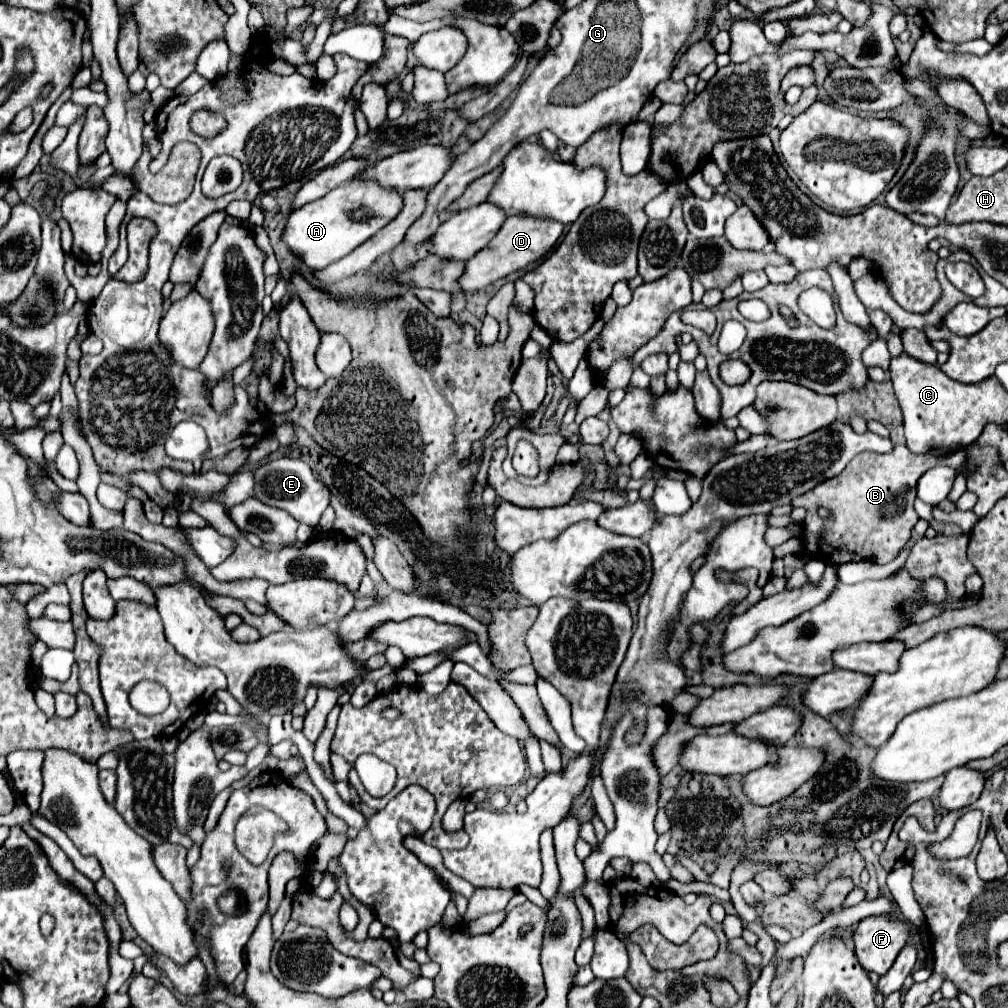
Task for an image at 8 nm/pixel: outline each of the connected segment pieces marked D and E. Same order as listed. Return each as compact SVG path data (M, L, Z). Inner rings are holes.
M534 215L508 217L506 223L502 225L502 229L496 233L496 237L488 243L488 247L484 247L478 255L468 259L464 277L460 277L462 291L484 289L486 285L494 283L496 279L506 277L508 273L514 273L518 269L524 269L528 263L538 261L554 247L554 243L562 235L562 231L564 231L564 225L554 219L536 219Z
M292 457L274 459L254 469L254 497L266 505L288 511L298 523L316 527L320 515L328 507L328 495L330 495L328 487L316 479L310 465L304 463L302 459L292 459Z

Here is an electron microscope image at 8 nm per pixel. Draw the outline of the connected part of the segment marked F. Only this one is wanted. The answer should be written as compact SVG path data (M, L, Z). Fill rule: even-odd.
M872 915L862 919L852 937L860 965L884 975L908 943L910 927L912 923L902 917L890 919L886 915Z

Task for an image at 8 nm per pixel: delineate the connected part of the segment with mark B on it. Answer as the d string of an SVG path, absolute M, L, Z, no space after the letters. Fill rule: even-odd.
M894 445L894 449L890 453L860 453L856 455L840 475L830 477L822 483L818 483L814 489L810 489L808 493L800 495L796 501L792 501L794 507L806 507L808 515L804 521L804 547L806 551L814 557L814 559L824 559L826 563L848 563L848 561L864 561L870 557L876 557L876 561L880 565L890 563L892 559L896 559L896 555L900 553L900 549L908 543L912 527L916 525L916 521L920 519L914 511L914 499L916 499L916 479L920 479L920 475L936 465L950 465L950 467L962 467L966 463L966 449L962 451L954 451L950 455L942 455L942 457L930 457L928 453L924 455L916 455L912 453L906 445ZM818 507L828 507L832 509L834 517L832 521L822 521L816 511Z

